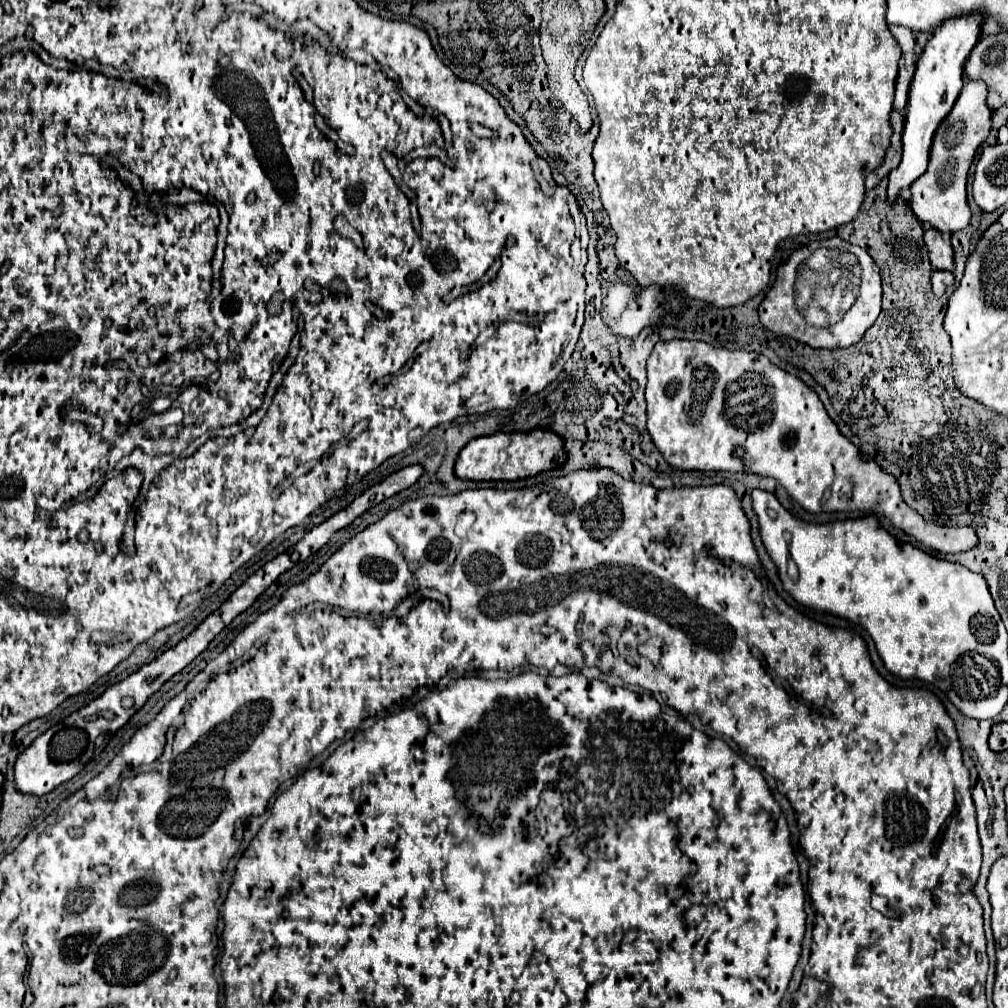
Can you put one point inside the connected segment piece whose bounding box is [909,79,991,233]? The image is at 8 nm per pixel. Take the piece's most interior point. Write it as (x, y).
(939, 199)

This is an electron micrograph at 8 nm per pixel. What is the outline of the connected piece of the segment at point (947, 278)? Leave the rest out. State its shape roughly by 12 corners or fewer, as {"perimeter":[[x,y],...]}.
{"perimeter":[[933,271],[933,295],[941,297],[953,285],[951,271]]}

